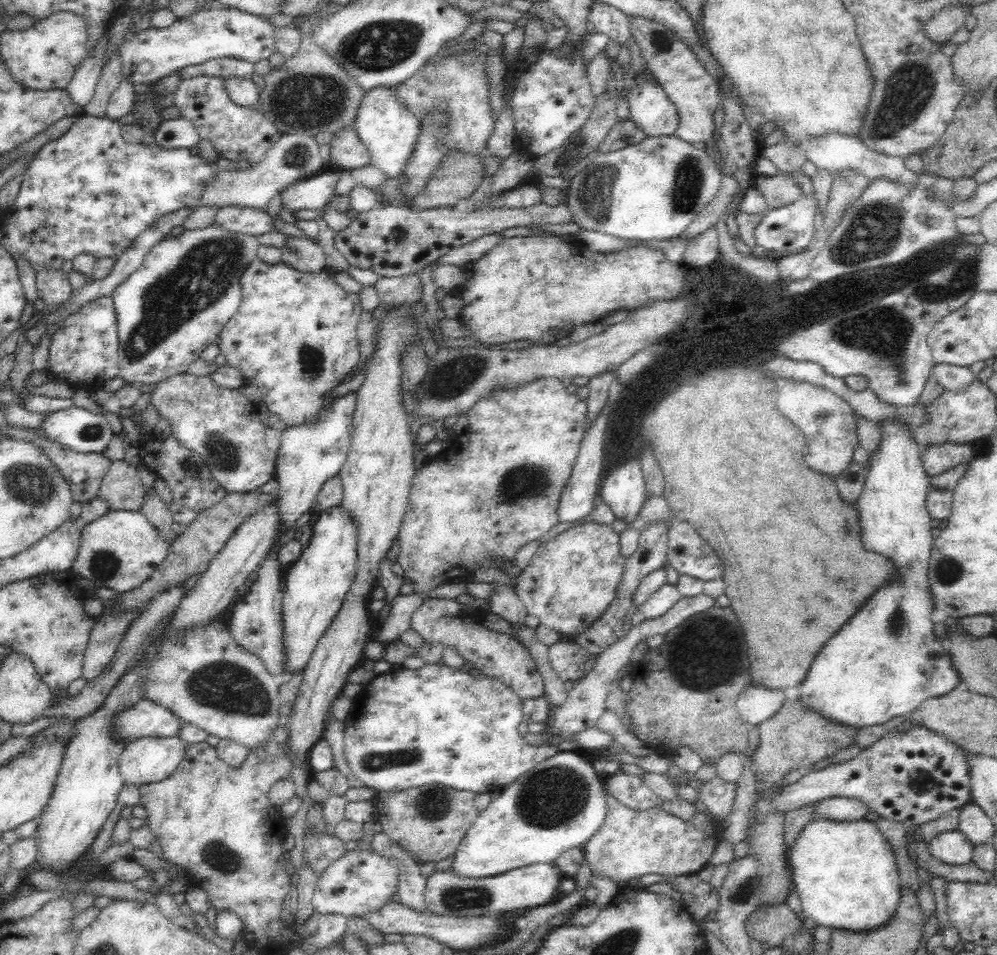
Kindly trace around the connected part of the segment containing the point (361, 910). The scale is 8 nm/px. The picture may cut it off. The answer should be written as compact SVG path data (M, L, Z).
M374 849L349 850L331 862L319 876L314 890L312 905L320 914L341 914L348 918L378 912L392 902L398 890L400 865Z

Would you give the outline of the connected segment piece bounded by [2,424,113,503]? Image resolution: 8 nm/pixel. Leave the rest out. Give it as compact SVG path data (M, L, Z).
M7 424L2 426L2 436L12 437L16 442L20 439L24 441L34 441L36 445L40 446L42 451L48 453L50 460L58 467L58 470L60 470L62 476L66 478L66 481L70 483L74 500L85 503L87 500L92 500L92 498L98 496L98 492L100 492L100 487L102 487L104 481L103 477L108 475L108 470L110 470L110 464L113 460L104 455L103 452L82 454L75 450L68 449L64 445L58 444L56 441L40 439L33 431L34 429L24 429L21 427L8 429Z

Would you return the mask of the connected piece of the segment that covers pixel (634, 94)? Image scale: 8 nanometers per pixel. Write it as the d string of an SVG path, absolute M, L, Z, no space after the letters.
M647 68L635 78L627 94L630 120L648 136L674 135L680 126L680 113L652 69Z

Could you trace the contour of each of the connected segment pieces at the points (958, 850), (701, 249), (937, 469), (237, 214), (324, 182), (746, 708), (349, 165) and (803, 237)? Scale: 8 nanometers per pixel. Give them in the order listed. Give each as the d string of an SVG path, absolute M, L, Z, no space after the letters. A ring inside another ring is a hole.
M959 830L938 834L928 843L928 851L942 864L964 866L972 862L974 846Z
M714 225L708 228L702 235L690 240L684 253L682 263L688 268L706 266L721 259L718 228Z
M942 441L928 443L922 449L922 462L928 476L936 477L961 462L970 461L973 455L972 443Z
M233 207L220 210L217 223L234 233L259 237L275 230L275 220L265 209Z
M326 171L320 174L316 173L311 177L306 177L305 179L297 181L282 190L283 206L292 212L303 209L321 211L334 196L334 191L336 190L339 178L339 172Z
M750 684L738 696L736 707L740 717L750 726L760 725L773 718L787 702L782 690L771 690L766 686Z
M353 125L338 130L331 142L330 163L340 168L352 170L370 165L370 151L356 136Z
M815 194L800 196L796 202L788 206L769 209L752 230L752 237L756 243L755 250L773 257L801 253L815 236L814 224L818 210L819 200Z

